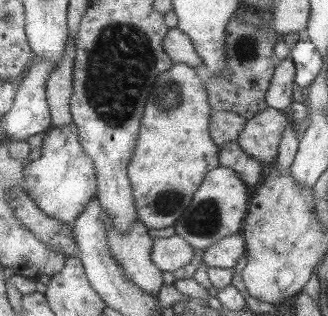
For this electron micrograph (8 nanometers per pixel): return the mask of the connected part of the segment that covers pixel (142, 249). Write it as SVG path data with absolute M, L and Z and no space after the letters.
M109 215L105 217L109 228L110 248L118 262L125 268L126 274L144 290L158 294L164 286L163 270L153 261L155 239L148 234L148 226L140 219L135 227L127 232L119 232L113 227Z

